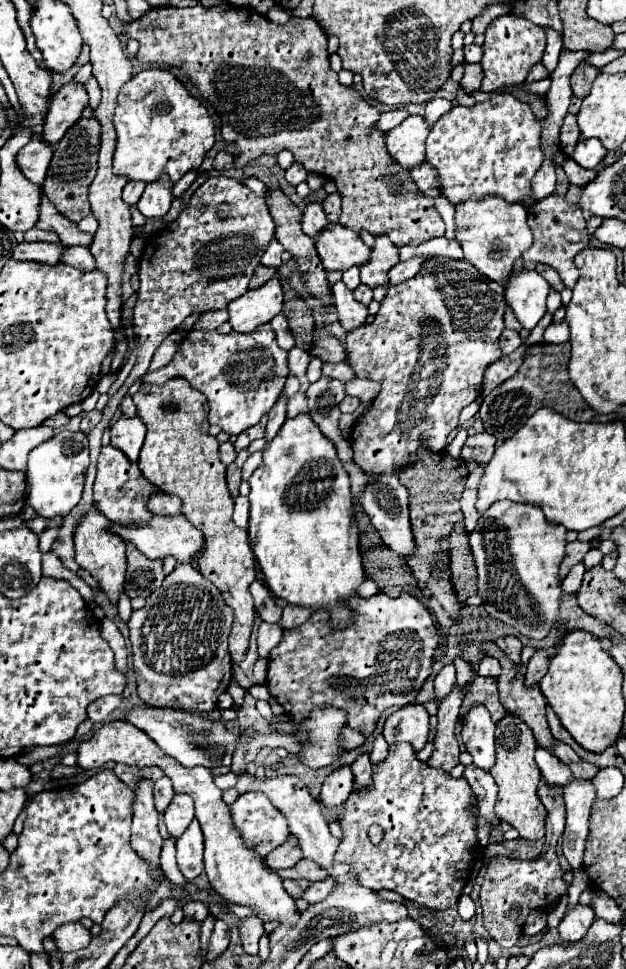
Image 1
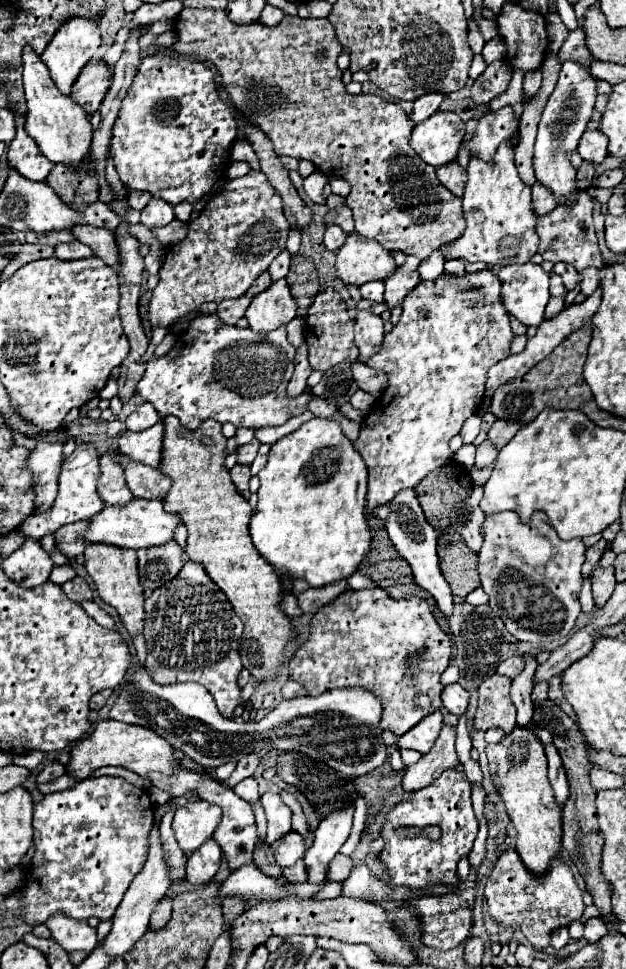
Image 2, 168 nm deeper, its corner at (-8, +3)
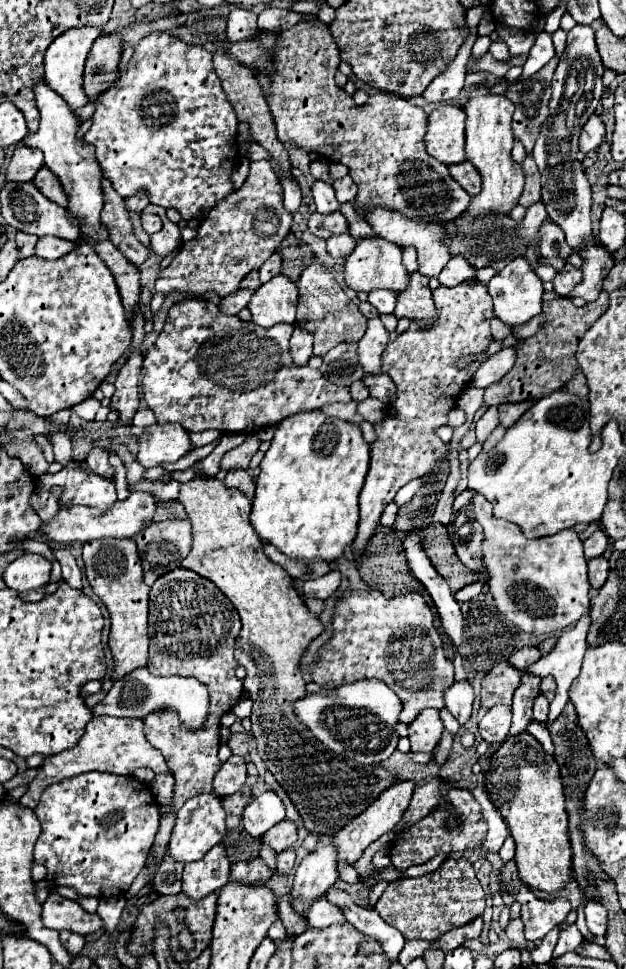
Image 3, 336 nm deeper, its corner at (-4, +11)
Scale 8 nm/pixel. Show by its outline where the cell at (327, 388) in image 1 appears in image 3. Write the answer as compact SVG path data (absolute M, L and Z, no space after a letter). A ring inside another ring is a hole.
M339 344L327 352L321 364L321 374L337 386L351 386L365 376L365 370L357 362L357 344Z

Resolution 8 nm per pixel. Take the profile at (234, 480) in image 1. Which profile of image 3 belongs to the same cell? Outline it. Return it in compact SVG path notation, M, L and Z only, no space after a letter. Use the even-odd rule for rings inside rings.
M243 468L229 470L229 472L227 472L227 478L225 478L225 484L227 484L229 488L241 490L241 492L243 492L245 496L249 496L249 498L253 498L253 494L255 494L255 484L253 484L249 472L243 470Z

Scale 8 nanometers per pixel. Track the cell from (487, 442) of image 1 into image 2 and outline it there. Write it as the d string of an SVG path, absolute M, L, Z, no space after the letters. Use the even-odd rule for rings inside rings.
M497 420L491 430L489 430L489 440L497 446L497 450L501 450L505 444L509 444L509 440L517 434L517 430L521 428L521 424L517 422L507 422L507 420Z

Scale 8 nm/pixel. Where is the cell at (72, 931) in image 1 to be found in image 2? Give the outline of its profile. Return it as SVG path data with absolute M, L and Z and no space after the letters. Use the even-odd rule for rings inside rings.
M55 912L47 918L45 926L51 930L51 936L67 952L85 950L91 952L97 946L97 930L87 924L87 920L73 920L63 912Z

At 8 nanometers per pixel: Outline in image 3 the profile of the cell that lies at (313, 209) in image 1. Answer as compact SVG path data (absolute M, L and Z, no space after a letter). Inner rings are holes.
M349 232L341 234L341 236L331 236L327 240L327 252L333 256L333 258L345 258L349 256L349 252L355 248L355 242L353 236L349 236Z

